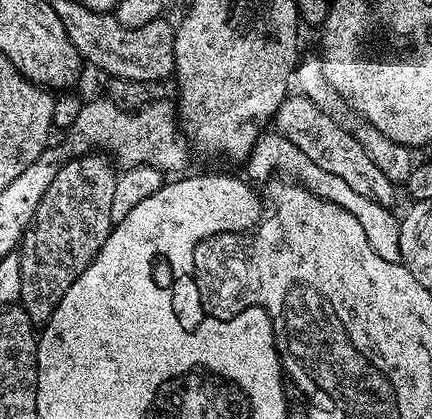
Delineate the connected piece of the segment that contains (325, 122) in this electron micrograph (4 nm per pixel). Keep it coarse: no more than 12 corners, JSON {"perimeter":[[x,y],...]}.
{"perimeter":[[306,95],[275,129],[315,165],[387,208],[398,188],[356,137]]}

